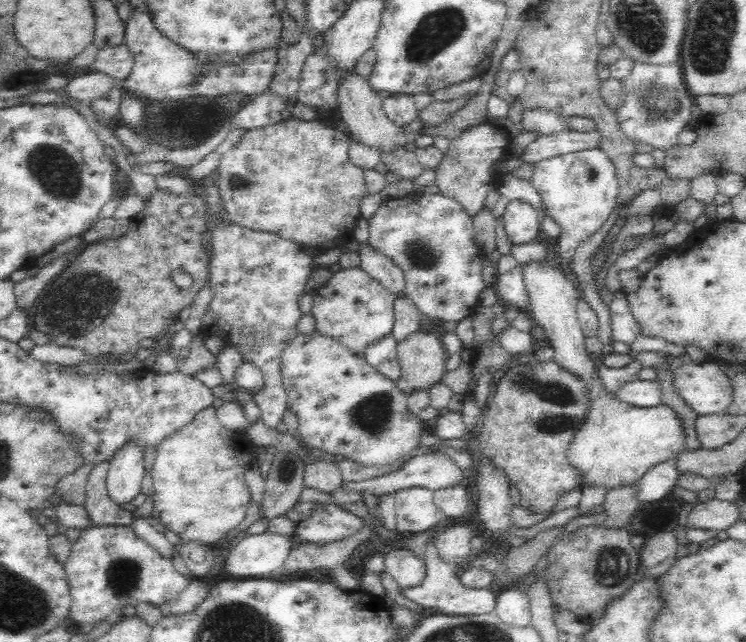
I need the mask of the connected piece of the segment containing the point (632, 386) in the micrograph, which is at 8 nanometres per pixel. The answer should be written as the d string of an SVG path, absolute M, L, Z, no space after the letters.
M632 379L619 386L616 393L632 406L652 408L661 404L660 389L654 380Z

